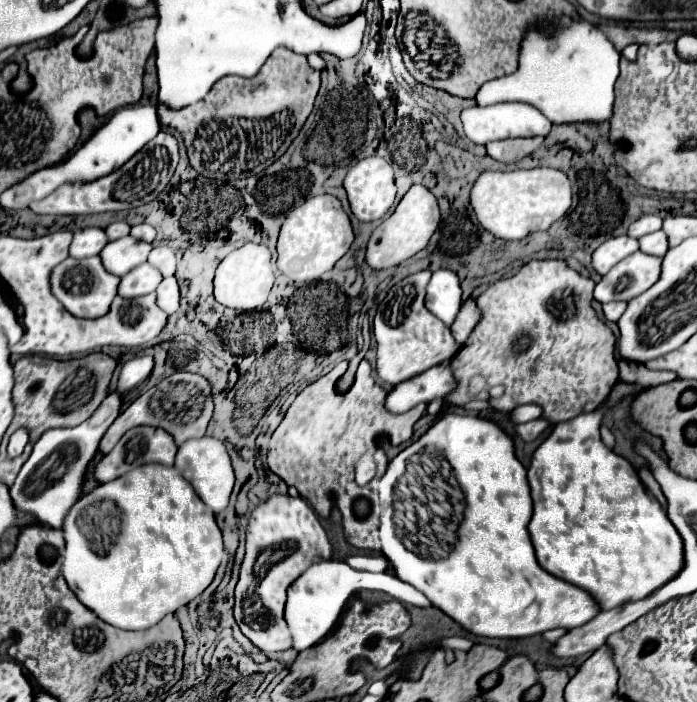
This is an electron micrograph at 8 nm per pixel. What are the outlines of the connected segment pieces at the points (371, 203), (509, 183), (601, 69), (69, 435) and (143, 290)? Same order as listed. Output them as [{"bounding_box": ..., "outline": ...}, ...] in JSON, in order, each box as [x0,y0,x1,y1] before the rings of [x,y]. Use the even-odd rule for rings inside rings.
[{"bounding_box":[344,156,396,222],"outline":[[[378,156],[364,158],[348,170],[348,174],[344,178],[344,188],[348,192],[350,210],[360,222],[380,220],[390,210],[390,206],[394,204],[394,198],[396,198],[396,184],[394,184],[392,164],[384,158],[378,158]]]},{"bounding_box":[470,168,572,240],"outline":[[[554,168],[512,172],[482,172],[470,190],[470,206],[484,230],[504,240],[522,240],[532,232],[548,230],[572,202],[568,176]]]},{"bounding_box":[476,16,620,124],"outline":[[[556,16],[556,24],[552,24],[552,34],[544,34],[544,26],[540,22],[526,30],[522,42],[520,42],[520,60],[518,60],[518,70],[510,76],[502,76],[498,80],[486,82],[478,94],[476,102],[480,106],[490,106],[490,104],[500,104],[500,102],[526,102],[536,106],[548,120],[554,124],[564,124],[564,122],[604,122],[612,114],[612,104],[614,104],[614,82],[618,78],[618,60],[620,52],[616,46],[600,32],[596,26],[590,22],[582,22],[580,18],[572,22],[570,16]]]},{"bounding_box":[10,356,154,528],"outline":[[[136,356],[132,360],[126,360],[120,368],[116,390],[112,390],[108,398],[102,400],[102,404],[88,420],[84,420],[80,426],[74,426],[74,428],[52,428],[40,436],[40,440],[34,444],[30,458],[22,466],[14,486],[10,488],[12,500],[16,502],[18,508],[24,508],[24,512],[36,514],[38,522],[42,524],[48,524],[52,528],[62,526],[64,514],[68,514],[72,504],[80,498],[82,476],[88,462],[94,458],[98,450],[100,438],[104,436],[106,428],[116,420],[120,412],[120,404],[122,404],[120,396],[126,390],[132,390],[134,386],[138,386],[142,380],[146,380],[152,366],[154,366],[152,356]]]},{"bounding_box":[118,262,162,298],"outline":[[[148,262],[140,264],[138,268],[128,272],[126,276],[122,276],[120,286],[118,286],[118,296],[122,296],[122,298],[146,296],[156,290],[160,280],[162,280],[162,276],[154,266],[150,266]]]}]

